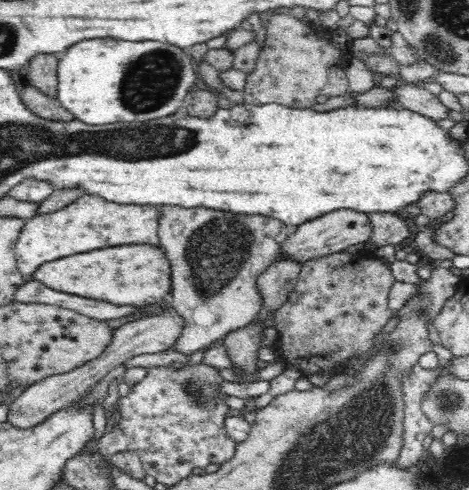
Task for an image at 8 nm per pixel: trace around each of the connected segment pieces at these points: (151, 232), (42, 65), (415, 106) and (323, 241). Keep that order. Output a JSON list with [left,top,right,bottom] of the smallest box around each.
[[15,194,161,278],[25,54,59,98],[394,84,449,121],[281,209,373,262]]

